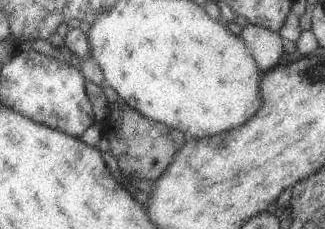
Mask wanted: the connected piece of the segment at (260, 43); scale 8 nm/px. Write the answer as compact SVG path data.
M248 23L242 27L240 37L261 72L273 69L279 63L281 55L285 53L283 51L285 42L277 31Z

